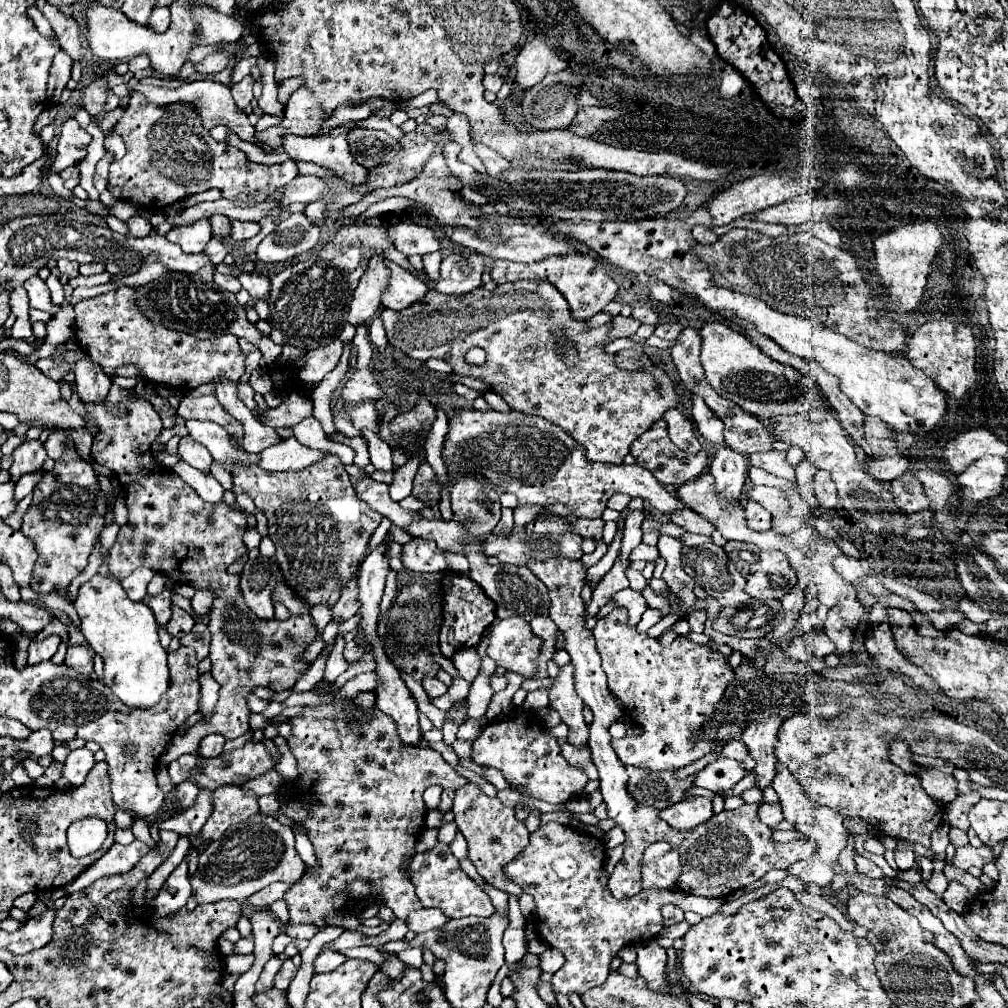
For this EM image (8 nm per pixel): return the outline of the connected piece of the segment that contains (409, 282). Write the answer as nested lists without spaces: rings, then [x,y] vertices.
[[[389,262],[387,266],[391,270],[391,278],[389,278],[389,288],[385,290],[383,300],[381,300],[385,308],[403,310],[415,304],[417,300],[423,300],[429,288],[419,278],[415,278],[413,274],[409,274],[395,262]]]

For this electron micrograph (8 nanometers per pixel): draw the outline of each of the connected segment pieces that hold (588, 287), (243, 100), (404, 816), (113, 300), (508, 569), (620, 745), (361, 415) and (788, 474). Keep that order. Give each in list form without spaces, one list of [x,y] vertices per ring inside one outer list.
[[[575,254],[565,258],[553,258],[553,260],[541,260],[535,264],[521,264],[511,260],[497,260],[491,268],[491,278],[497,284],[515,282],[515,280],[537,280],[537,276],[547,276],[547,282],[557,286],[557,290],[567,298],[571,312],[577,320],[589,320],[597,312],[601,312],[619,292],[617,282],[605,272],[605,264],[595,258],[593,254]]]
[[[245,76],[239,84],[235,84],[235,88],[231,88],[233,98],[235,98],[235,102],[237,102],[237,106],[239,106],[241,110],[245,110],[245,108],[249,106],[251,98],[253,98],[251,86],[253,86],[253,76]]]
[[[315,706],[305,708],[303,714],[291,718],[293,732],[287,736],[287,744],[297,758],[299,780],[291,784],[291,798],[303,800],[311,806],[311,820],[303,826],[307,830],[309,840],[313,842],[315,854],[319,858],[319,870],[315,874],[305,872],[299,882],[295,882],[287,894],[285,902],[291,914],[291,924],[317,924],[325,926],[325,916],[333,912],[331,898],[337,890],[349,888],[351,898],[355,904],[367,904],[371,898],[385,898],[387,906],[395,912],[397,918],[405,918],[411,912],[423,908],[415,886],[407,880],[407,874],[401,872],[401,866],[407,856],[415,854],[417,832],[423,832],[427,806],[423,802],[423,792],[433,786],[441,784],[443,788],[461,788],[467,780],[459,776],[439,752],[429,746],[407,746],[397,736],[397,726],[391,716],[371,710],[367,716],[371,718],[367,724],[353,724],[353,710],[355,706]]]
[[[119,286],[113,292],[77,302],[75,338],[95,364],[103,368],[137,364],[145,372],[145,376],[151,378],[151,382],[165,384],[169,388],[193,390],[215,380],[219,374],[227,374],[229,380],[237,382],[243,374],[245,356],[235,336],[225,334],[217,340],[199,340],[191,334],[167,330],[161,324],[153,324],[135,304],[133,286]]]
[[[471,544],[465,548],[467,556],[469,556],[469,564],[471,564],[471,572],[469,578],[475,580],[483,592],[495,602],[497,610],[497,618],[511,618],[511,616],[521,616],[527,622],[531,622],[535,616],[549,616],[549,592],[547,588],[543,588],[543,582],[539,578],[533,576],[533,572],[527,572],[527,568],[523,566],[513,566],[513,564],[499,564],[499,566],[491,566],[483,556],[471,556],[471,554],[481,554],[481,548],[477,544]]]
[[[615,608],[593,628],[595,642],[607,674],[607,684],[625,708],[625,716],[641,728],[639,736],[612,740],[623,764],[649,770],[673,770],[687,766],[709,752],[721,750],[725,740],[703,740],[703,724],[715,712],[735,672],[721,652],[695,644],[683,636],[663,646],[659,638],[641,634],[627,624],[627,608]]]
[[[365,400],[365,402],[359,402],[359,404],[349,404],[347,414],[353,420],[353,426],[357,430],[369,428],[373,432],[379,432],[379,424],[381,422],[379,422],[377,412],[375,412],[375,400]]]
[[[755,452],[755,454],[749,454],[749,464],[751,466],[759,466],[763,468],[765,472],[769,474],[775,474],[779,478],[785,478],[789,482],[795,484],[795,488],[799,488],[797,484],[797,474],[795,474],[795,466],[791,466],[787,460],[785,460],[785,452]]]

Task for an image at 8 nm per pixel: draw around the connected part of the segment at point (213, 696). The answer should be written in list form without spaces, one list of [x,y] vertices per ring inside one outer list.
[[[205,672],[199,676],[199,684],[201,684],[201,698],[199,698],[199,710],[203,714],[203,718],[207,720],[213,712],[215,712],[215,704],[219,698],[219,682],[213,678],[211,672]]]

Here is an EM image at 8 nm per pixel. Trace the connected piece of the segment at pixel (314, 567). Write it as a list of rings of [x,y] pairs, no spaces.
[[[331,454],[319,460],[319,468],[305,468],[299,472],[267,472],[257,464],[239,466],[231,470],[231,476],[233,494],[247,494],[255,506],[265,512],[269,520],[269,538],[277,548],[275,558],[287,584],[291,584],[291,588],[295,588],[295,592],[299,592],[299,596],[303,596],[303,600],[307,600],[311,606],[319,602],[333,604],[339,596],[339,584],[347,580],[351,572],[357,572],[367,552],[369,536],[381,522],[381,514],[357,496],[341,460]]]

